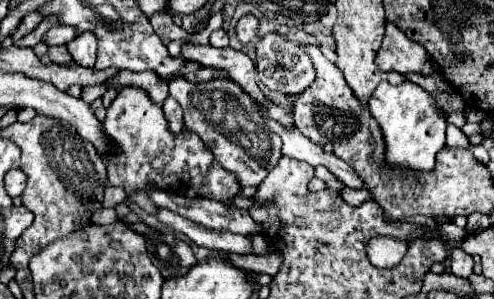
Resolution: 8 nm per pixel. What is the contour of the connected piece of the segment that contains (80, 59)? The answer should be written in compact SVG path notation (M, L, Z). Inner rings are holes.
M80 32L72 42L66 44L74 62L92 68L96 62L96 34Z

